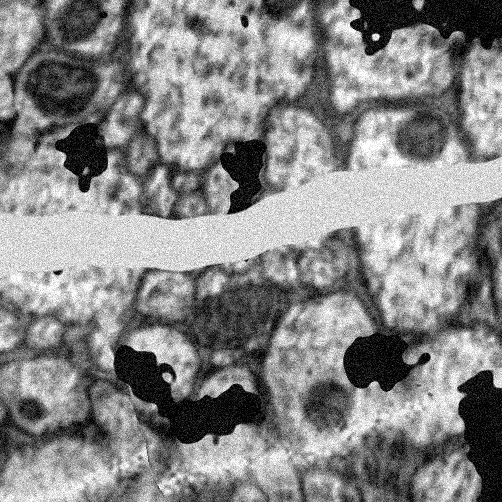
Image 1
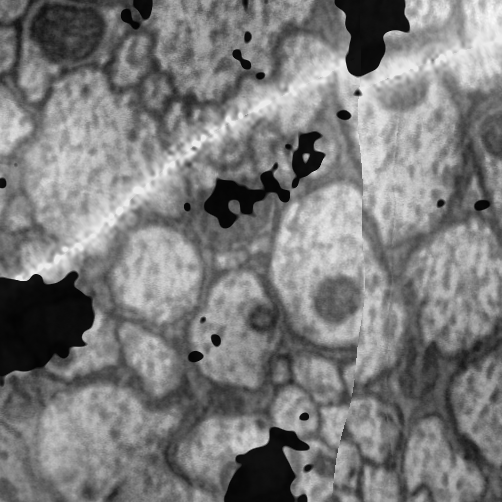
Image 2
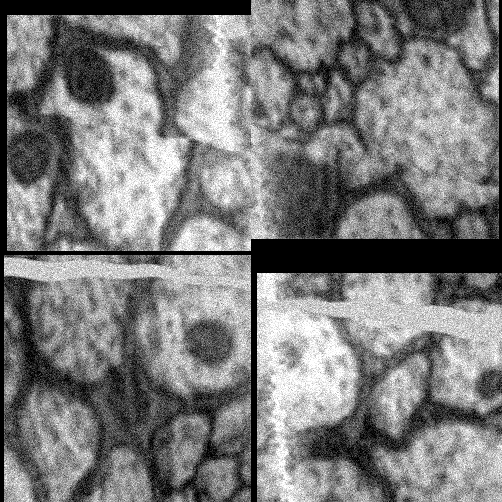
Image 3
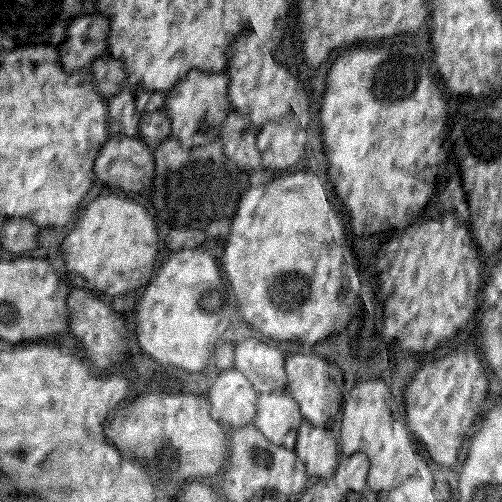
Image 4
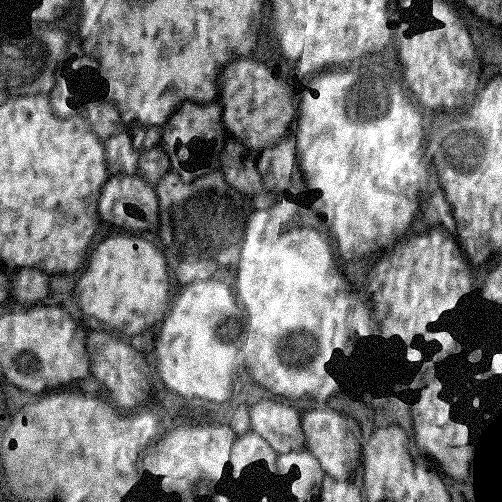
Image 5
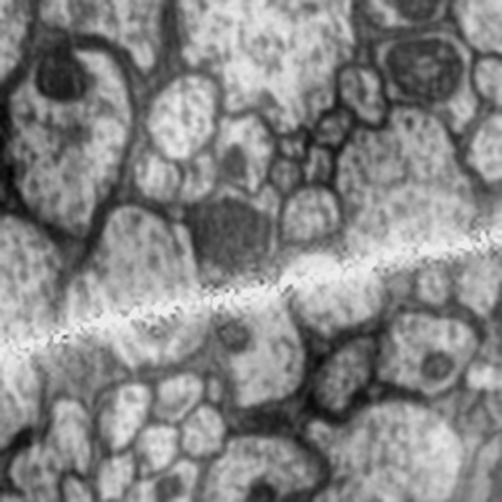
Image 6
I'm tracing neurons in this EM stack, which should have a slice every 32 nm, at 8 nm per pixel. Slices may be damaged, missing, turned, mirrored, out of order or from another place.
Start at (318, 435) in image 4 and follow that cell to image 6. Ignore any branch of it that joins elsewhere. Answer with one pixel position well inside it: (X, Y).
(116, 473)

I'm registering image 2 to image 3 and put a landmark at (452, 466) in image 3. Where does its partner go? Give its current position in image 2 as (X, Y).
(104, 425)

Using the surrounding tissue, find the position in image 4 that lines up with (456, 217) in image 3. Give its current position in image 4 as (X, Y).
(35, 225)

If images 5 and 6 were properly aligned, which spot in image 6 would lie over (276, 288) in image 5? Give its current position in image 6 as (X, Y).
(156, 264)

